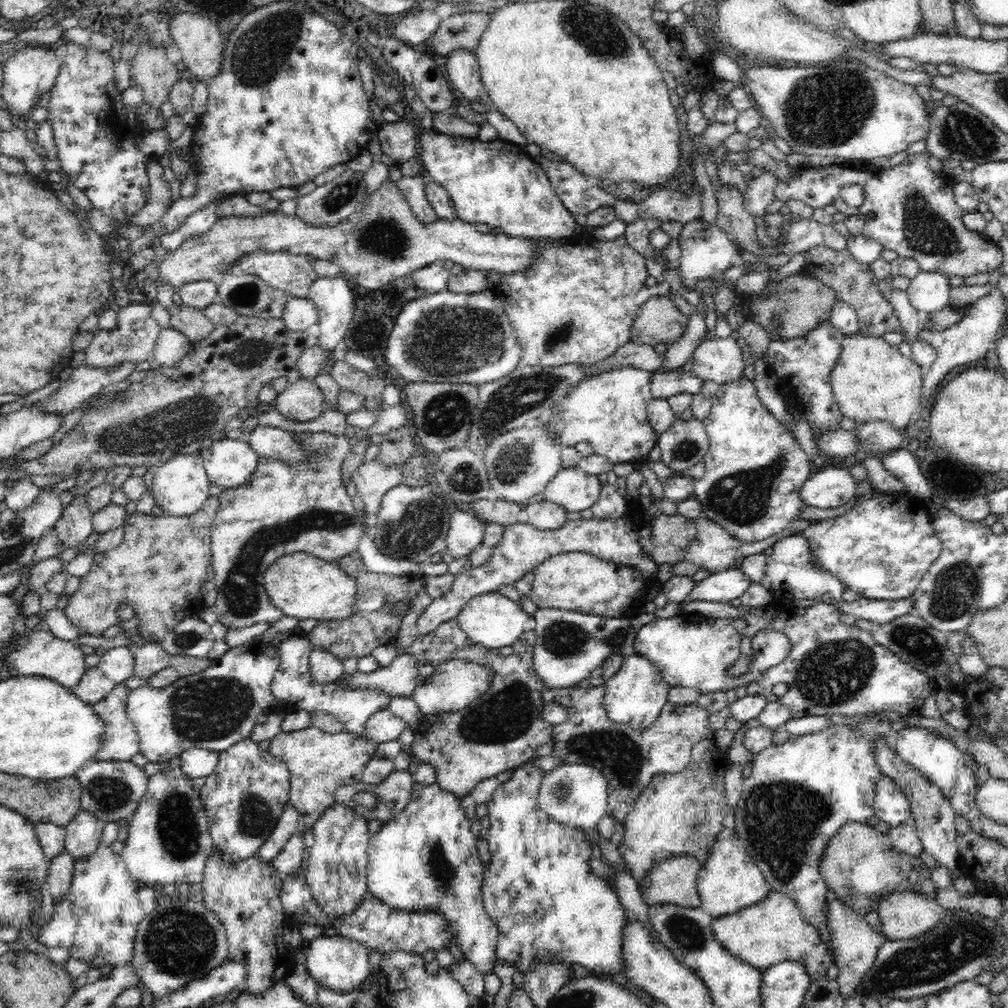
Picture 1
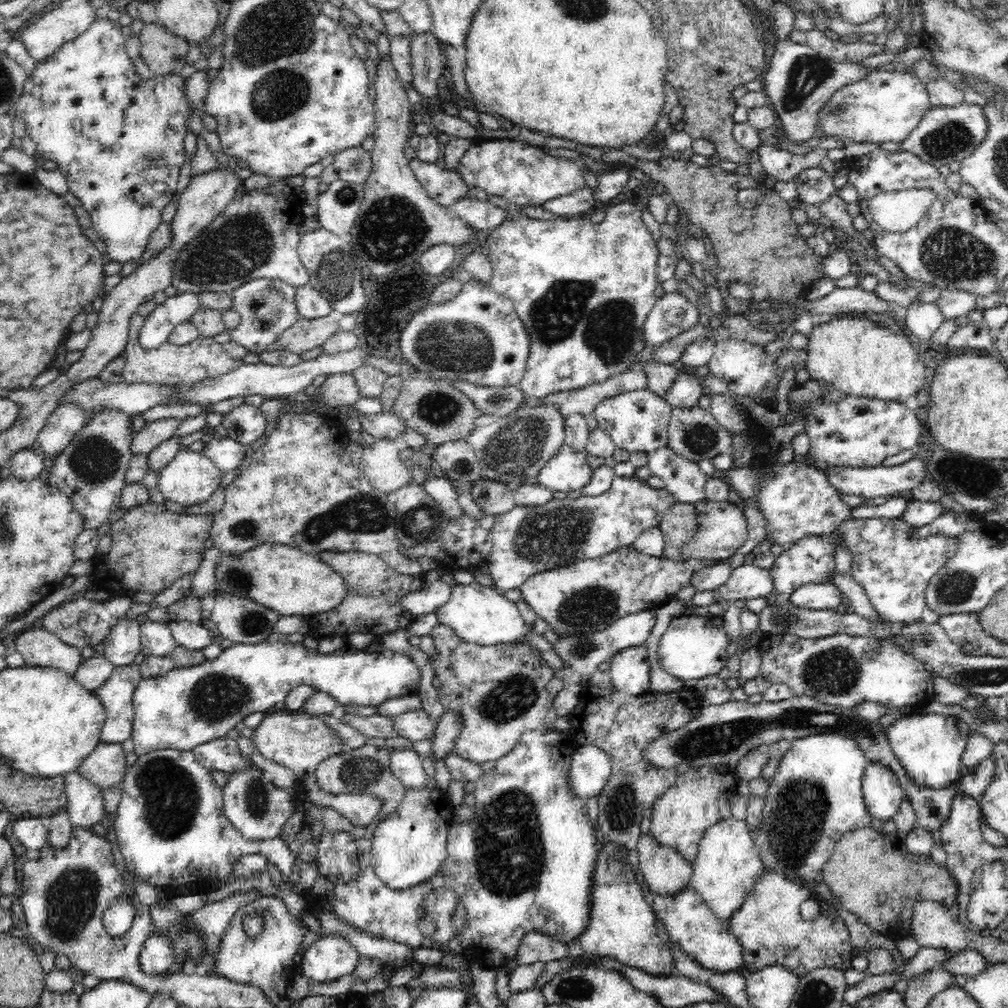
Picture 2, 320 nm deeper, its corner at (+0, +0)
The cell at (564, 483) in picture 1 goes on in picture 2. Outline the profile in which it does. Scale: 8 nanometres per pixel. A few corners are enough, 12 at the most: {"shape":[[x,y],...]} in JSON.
{"shape":[[564,443],[539,470],[551,491],[582,490],[592,471],[586,452]]}

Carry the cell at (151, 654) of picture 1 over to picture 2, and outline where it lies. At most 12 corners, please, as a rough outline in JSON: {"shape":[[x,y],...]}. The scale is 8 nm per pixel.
{"shape":[[141,623],[141,654],[164,658],[176,648],[167,624]]}

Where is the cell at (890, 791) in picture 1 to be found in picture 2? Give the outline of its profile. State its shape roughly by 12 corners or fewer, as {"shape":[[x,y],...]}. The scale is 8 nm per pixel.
{"shape":[[866,765],[861,791],[868,812],[891,820],[905,799],[896,773]]}

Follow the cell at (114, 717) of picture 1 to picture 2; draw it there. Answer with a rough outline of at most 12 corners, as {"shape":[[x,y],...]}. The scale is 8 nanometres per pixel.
{"shape":[[134,663],[93,691],[107,714],[100,738],[131,737],[133,695],[143,680]]}

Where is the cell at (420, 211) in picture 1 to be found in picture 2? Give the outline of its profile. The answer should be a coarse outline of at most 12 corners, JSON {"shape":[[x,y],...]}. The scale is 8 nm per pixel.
{"shape":[[419,159],[409,166],[439,206],[452,208],[469,188],[457,172]]}

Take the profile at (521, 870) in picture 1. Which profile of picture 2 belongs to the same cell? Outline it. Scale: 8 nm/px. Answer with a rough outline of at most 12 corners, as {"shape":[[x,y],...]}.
{"shape":[[526,731],[447,857],[396,891],[318,876],[306,911],[485,969],[591,917],[575,748]]}

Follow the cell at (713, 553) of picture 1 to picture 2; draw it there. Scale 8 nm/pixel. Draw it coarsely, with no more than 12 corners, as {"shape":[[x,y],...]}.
{"shape":[[730,500],[694,502],[699,527],[687,557],[726,562],[747,541]]}

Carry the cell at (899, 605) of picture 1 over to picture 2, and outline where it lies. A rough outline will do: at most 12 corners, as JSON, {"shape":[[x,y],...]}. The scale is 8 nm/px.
{"shape":[[832,581],[795,590],[790,604],[836,610],[844,594]]}

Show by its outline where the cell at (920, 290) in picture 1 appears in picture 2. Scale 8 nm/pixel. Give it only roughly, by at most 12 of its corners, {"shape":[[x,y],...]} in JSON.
{"shape":[[913,300],[907,306],[908,333],[920,340],[944,322],[935,302]]}

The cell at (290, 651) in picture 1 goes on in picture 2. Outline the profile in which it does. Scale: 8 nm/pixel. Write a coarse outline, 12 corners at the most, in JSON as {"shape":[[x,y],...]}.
{"shape":[[390,749],[390,768],[406,790],[426,787],[423,758]]}

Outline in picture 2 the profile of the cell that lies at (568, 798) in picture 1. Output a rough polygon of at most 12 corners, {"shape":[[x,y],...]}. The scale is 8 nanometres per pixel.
{"shape":[[582,745],[568,772],[572,796],[598,796],[611,775],[604,750]]}

